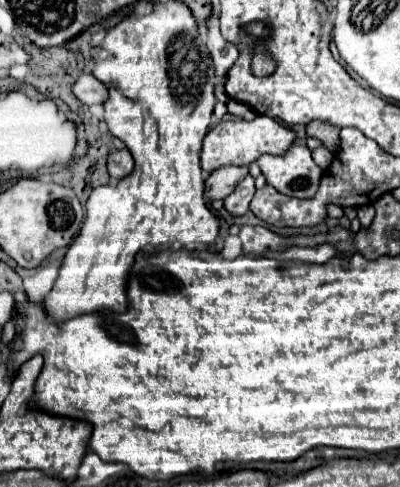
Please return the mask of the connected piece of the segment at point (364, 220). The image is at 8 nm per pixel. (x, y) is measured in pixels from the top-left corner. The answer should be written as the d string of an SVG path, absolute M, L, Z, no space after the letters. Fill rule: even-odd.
M366 204L366 206L358 206L356 208L358 210L358 220L360 220L360 224L362 224L362 228L368 228L368 224L372 222L372 218L374 218L374 206L372 204Z

